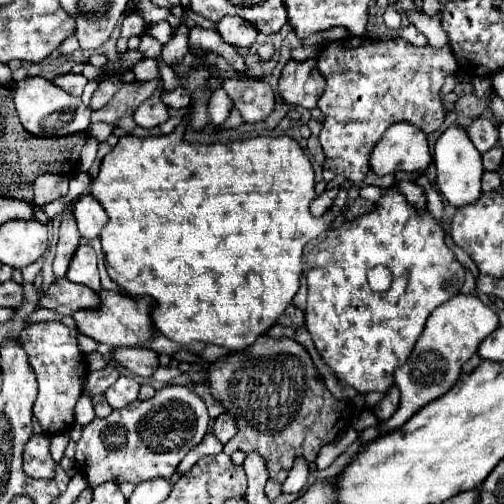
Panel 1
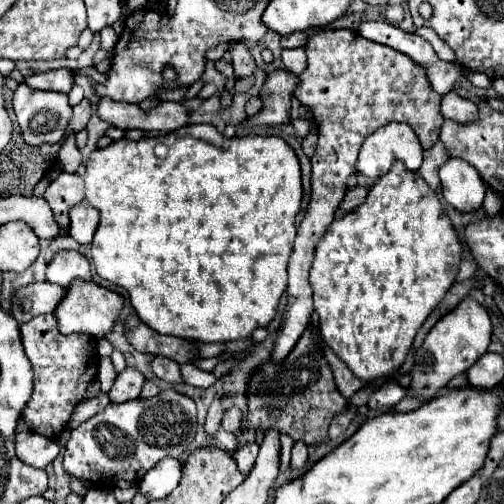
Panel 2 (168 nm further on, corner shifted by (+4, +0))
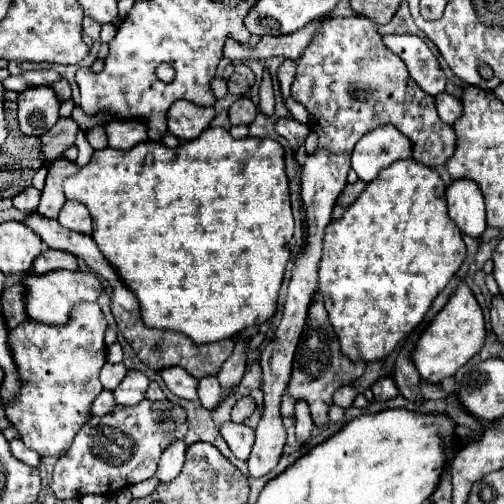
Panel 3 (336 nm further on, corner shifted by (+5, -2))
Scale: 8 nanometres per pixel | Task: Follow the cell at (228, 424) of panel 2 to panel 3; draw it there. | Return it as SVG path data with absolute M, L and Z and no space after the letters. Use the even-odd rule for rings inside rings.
M250 396L240 398L240 400L236 402L234 410L232 410L232 422L244 422L256 408L258 408L258 406L256 406L254 398L250 398Z

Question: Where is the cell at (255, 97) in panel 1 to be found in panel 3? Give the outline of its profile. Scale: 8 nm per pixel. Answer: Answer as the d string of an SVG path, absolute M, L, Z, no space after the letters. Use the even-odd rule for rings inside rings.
M240 98L230 106L230 122L232 126L236 124L252 124L254 116L258 114L254 102L250 98Z

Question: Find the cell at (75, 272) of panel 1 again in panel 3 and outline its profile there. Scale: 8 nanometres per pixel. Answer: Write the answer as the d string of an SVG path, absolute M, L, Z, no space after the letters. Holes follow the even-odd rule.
M46 250L34 260L32 266L34 266L36 274L44 274L44 272L50 272L50 270L60 270L60 268L78 270L76 256L70 254L70 252L64 252L64 250Z

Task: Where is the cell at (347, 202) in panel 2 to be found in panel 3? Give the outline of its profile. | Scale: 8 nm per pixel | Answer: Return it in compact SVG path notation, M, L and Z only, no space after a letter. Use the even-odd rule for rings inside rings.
M358 180L356 184L348 184L348 186L342 190L342 194L338 196L336 204L334 204L332 218L334 218L334 220L338 220L338 218L346 212L346 208L348 208L356 198L358 198L358 194L360 194L364 188L366 188L366 184L364 184L362 180Z

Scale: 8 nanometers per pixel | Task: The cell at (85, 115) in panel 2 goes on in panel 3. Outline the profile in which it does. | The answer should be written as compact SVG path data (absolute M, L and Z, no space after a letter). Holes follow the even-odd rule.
M60 118L52 130L48 130L44 136L40 136L40 152L42 152L42 162L48 164L56 158L60 158L60 154L74 144L76 140L76 132L78 132L78 124L72 118Z

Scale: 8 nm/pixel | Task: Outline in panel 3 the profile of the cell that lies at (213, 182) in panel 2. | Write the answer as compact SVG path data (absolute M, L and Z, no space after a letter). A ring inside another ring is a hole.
M208 128L196 140L182 142L176 150L166 148L164 144L156 142L140 142L130 150L114 150L104 148L92 154L92 160L74 176L64 180L64 194L68 200L76 200L90 210L92 226L94 226L94 240L102 254L114 264L124 284L138 296L140 312L144 324L150 328L168 328L176 332L184 332L196 344L218 342L224 338L232 338L248 326L268 322L278 304L278 290L282 286L284 268L290 256L290 248L286 246L294 234L294 218L290 210L290 192L288 192L288 178L284 172L284 150L276 140L270 138L244 138L236 140L224 128Z

